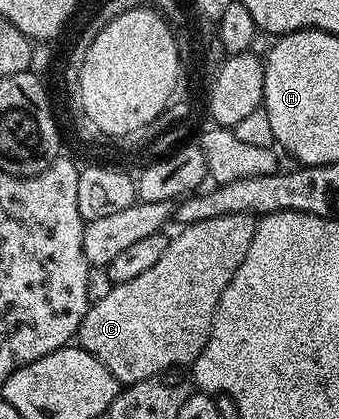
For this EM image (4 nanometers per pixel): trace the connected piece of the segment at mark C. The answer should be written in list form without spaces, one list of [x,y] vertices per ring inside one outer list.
[[[250,213],[221,215],[208,221],[185,224],[181,228],[182,232],[170,239],[164,257],[160,257],[152,269],[140,273],[140,277],[132,277],[132,281],[113,284],[107,295],[99,299],[97,296],[91,302],[78,330],[77,342],[96,356],[122,385],[144,381],[171,369],[182,369],[185,363],[186,366],[193,364],[194,359],[200,357],[210,336],[216,305],[220,305],[220,297],[224,289],[228,289],[228,281],[232,281],[236,269],[240,269],[240,261],[244,261],[248,254],[255,226],[255,216]]]

